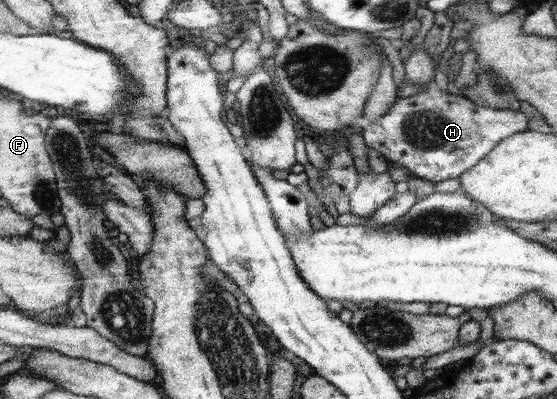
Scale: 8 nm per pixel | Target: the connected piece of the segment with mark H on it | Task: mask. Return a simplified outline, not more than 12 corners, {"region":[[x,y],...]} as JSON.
{"region":[[432,84],[400,95],[362,137],[438,183],[527,127],[520,109]]}

